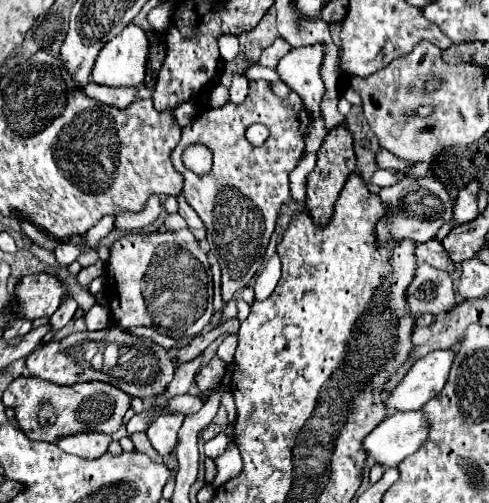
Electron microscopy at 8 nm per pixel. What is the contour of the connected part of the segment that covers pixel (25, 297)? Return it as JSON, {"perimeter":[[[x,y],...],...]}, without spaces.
{"perimeter":[[[48,273],[28,275],[16,285],[18,313],[30,321],[50,317],[60,307],[64,297],[68,297],[68,287],[58,277]]]}

